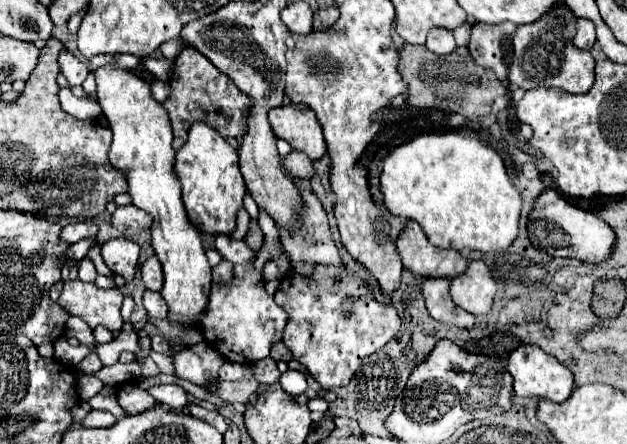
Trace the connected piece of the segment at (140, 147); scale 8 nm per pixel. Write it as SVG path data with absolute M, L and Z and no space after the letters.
M102 66L94 70L96 76L96 94L98 94L98 104L102 106L104 116L110 122L110 130L114 132L114 140L110 146L110 164L122 172L126 172L128 178L128 194L134 200L134 206L146 210L154 222L152 222L152 246L154 252L162 264L164 270L164 288L162 288L162 298L168 304L168 320L176 322L184 328L196 328L196 318L200 312L204 312L210 296L210 286L212 286L212 268L206 260L200 232L190 224L186 210L182 206L182 196L180 196L180 182L174 174L174 148L172 148L172 126L168 112L160 102L152 98L150 84L138 78L136 74L120 68L120 66Z

